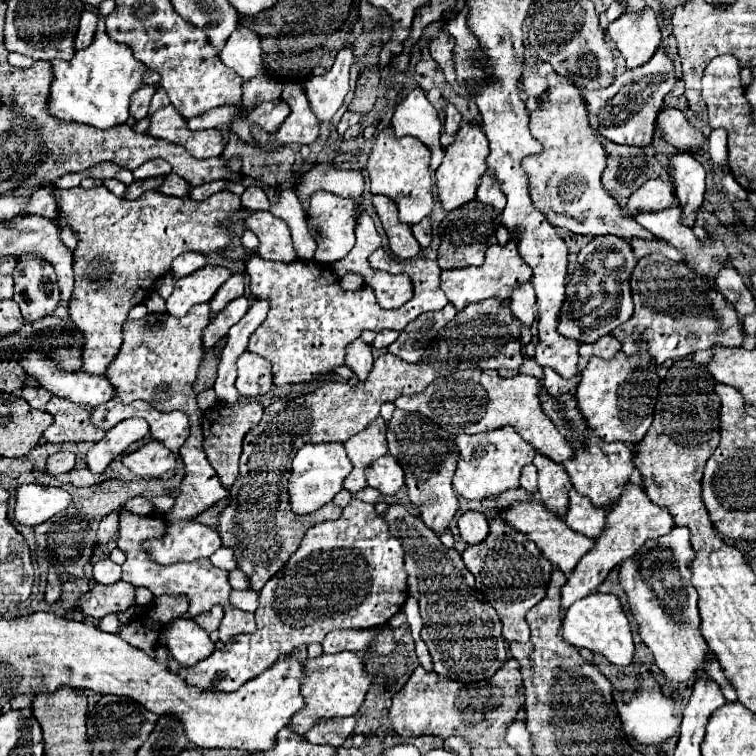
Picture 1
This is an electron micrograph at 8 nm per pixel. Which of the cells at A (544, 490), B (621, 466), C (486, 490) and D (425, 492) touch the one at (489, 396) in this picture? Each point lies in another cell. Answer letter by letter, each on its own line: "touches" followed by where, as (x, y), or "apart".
A: touches (549, 458)
B: touches (570, 459)
C: touches (501, 428)
D: touches (427, 417)

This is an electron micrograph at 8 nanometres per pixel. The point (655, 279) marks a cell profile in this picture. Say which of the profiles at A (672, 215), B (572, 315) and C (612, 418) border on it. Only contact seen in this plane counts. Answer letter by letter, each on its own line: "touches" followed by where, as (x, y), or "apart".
A: touches (697, 273)
B: touches (631, 297)
C: touches (637, 354)

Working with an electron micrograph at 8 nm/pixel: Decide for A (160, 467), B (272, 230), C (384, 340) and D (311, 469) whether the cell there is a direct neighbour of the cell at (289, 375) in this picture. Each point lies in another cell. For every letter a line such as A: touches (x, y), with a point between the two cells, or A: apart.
A: apart
B: touches (273, 261)
C: touches (388, 329)
D: apart

